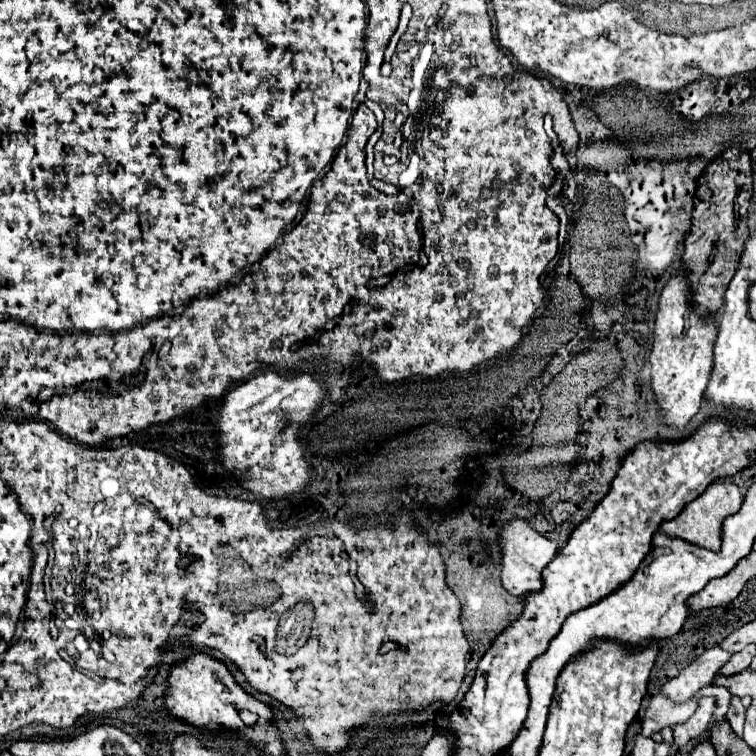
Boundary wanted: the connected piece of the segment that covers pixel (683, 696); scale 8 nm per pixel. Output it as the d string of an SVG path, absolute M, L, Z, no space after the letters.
M712 647L712 649L704 651L696 661L692 661L688 667L684 667L674 679L664 683L660 687L660 695L668 697L670 701L676 701L676 703L684 703L684 701L692 699L702 687L712 683L714 675L720 671L720 667L728 659L730 659L730 653L720 647Z

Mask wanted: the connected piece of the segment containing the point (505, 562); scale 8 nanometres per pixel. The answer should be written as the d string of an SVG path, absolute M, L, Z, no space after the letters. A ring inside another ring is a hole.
M514 517L512 521L506 521L498 533L498 547L502 553L502 585L508 593L522 597L528 591L538 591L542 585L540 573L542 569L556 557L558 545L542 537L528 519Z

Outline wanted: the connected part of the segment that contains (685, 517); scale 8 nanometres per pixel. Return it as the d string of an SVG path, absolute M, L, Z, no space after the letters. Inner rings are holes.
M720 479L720 481L712 481L712 485L694 501L690 501L680 513L678 517L674 517L672 521L662 521L660 529L664 533L668 533L670 537L680 537L686 539L690 543L696 543L700 547L718 551L720 549L720 531L722 531L722 521L724 517L736 513L742 505L744 495L740 493L738 485L734 485L730 479Z

